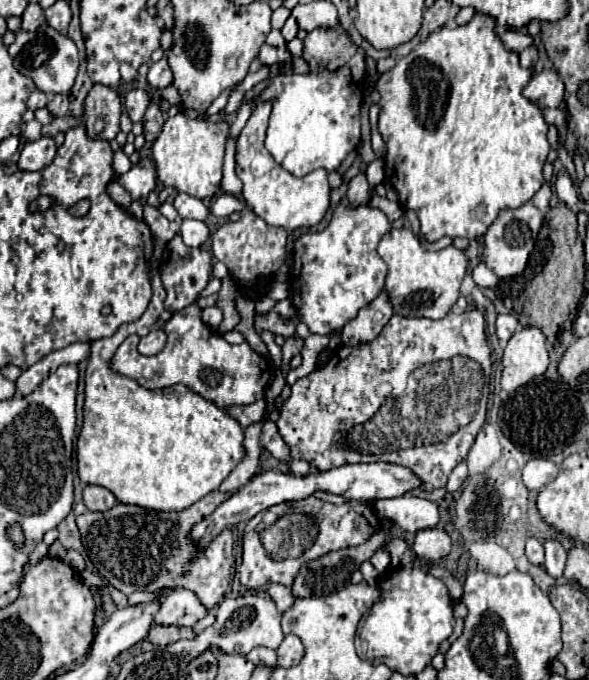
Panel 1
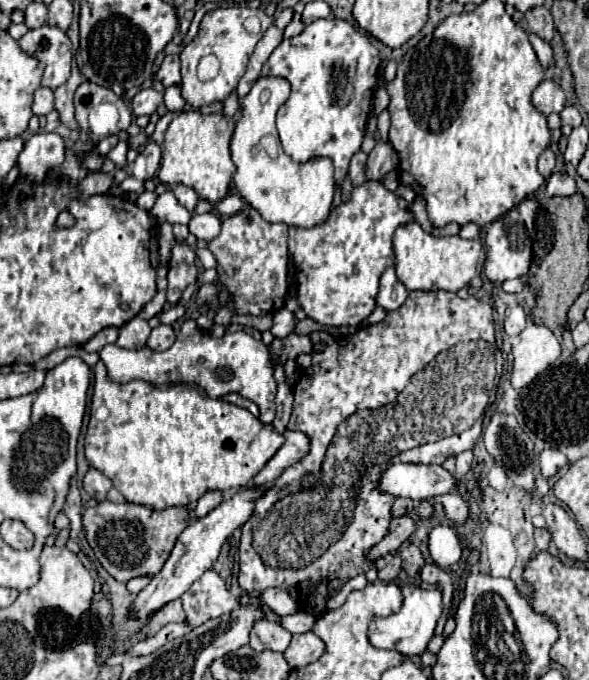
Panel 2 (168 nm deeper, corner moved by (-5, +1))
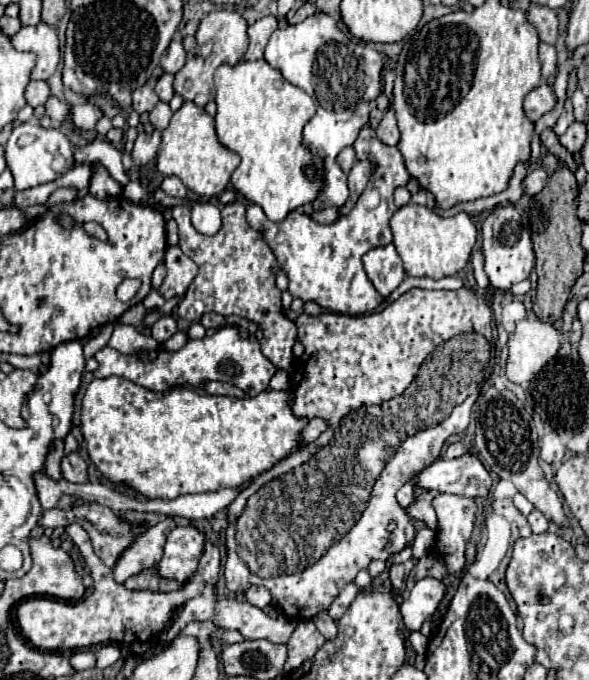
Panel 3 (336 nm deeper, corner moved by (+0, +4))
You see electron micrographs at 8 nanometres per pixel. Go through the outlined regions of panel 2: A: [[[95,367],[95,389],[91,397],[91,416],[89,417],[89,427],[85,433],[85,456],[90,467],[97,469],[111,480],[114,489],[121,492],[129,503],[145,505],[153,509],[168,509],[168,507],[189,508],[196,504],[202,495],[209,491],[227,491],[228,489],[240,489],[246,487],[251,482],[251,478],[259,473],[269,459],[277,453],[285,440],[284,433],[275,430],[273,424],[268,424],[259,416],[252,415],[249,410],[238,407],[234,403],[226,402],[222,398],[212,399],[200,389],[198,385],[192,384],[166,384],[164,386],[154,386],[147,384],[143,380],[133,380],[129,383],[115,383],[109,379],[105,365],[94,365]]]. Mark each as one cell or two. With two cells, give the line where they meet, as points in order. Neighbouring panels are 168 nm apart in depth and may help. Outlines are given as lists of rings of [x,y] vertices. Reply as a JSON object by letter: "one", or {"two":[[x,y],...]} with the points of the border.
{"A":"one"}

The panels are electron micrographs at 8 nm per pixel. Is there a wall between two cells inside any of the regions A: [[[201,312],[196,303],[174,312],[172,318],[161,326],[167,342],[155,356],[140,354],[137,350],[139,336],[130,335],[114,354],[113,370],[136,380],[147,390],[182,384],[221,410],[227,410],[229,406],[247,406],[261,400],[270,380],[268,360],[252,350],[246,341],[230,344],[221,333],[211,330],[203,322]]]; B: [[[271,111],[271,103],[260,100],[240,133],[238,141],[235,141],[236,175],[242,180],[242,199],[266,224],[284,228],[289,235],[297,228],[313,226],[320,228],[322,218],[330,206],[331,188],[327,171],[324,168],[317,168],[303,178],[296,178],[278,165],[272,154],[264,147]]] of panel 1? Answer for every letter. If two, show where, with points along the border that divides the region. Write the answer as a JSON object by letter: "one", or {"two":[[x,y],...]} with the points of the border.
{"A":"one","B":"one"}

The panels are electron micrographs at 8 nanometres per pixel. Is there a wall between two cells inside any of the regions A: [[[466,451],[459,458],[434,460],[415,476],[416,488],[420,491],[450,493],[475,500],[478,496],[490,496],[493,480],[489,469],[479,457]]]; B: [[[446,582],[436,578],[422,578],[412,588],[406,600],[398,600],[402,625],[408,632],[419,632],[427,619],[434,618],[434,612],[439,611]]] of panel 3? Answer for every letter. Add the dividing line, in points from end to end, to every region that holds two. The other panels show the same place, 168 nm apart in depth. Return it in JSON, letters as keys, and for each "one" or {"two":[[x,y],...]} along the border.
{"A":"one","B":"one"}

